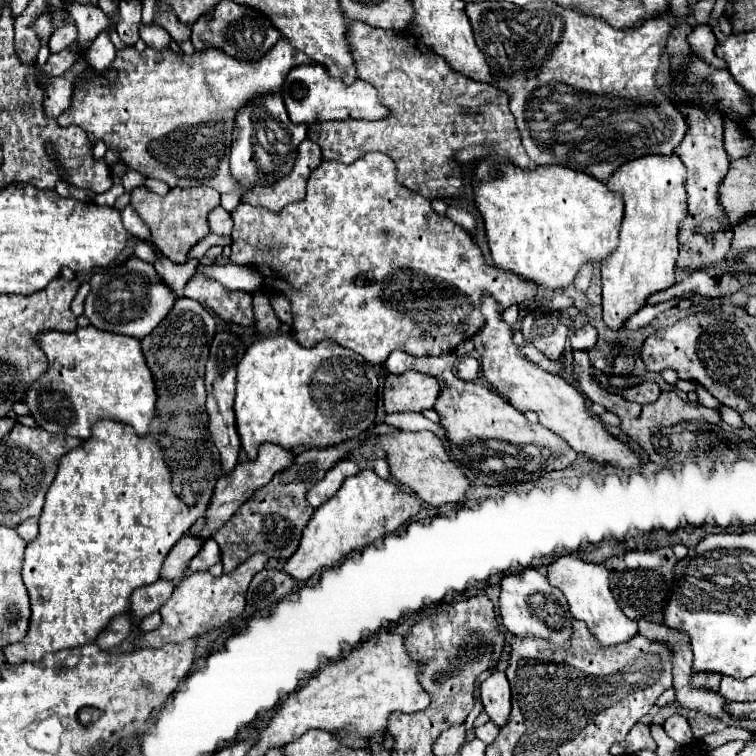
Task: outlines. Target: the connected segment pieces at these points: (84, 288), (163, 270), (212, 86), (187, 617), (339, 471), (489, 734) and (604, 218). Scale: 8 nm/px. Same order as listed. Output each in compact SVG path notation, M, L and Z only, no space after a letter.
M82 282L78 294L76 294L74 302L72 302L72 312L74 312L76 316L82 316L82 314L84 314L84 300L86 300L86 296L88 296L88 290L90 290L90 284L88 284L88 282Z
M155 249L155 254L158 256L154 268L160 276L160 280L176 294L176 298L184 296L184 288L188 284L188 280L192 278L192 274L196 272L196 268L190 268L190 262L186 266L178 266L174 262L170 262L168 258L164 258L162 254Z
M284 36L262 58L254 62L238 60L224 54L222 50L212 48L188 56L176 54L170 48L146 48L140 54L134 46L126 46L116 52L116 60L112 62L112 68L118 70L118 82L114 86L106 86L106 78L100 78L98 82L84 82L82 86L78 86L74 90L70 108L58 116L58 124L76 124L86 132L92 144L96 140L104 140L106 146L120 148L120 158L146 178L156 178L166 182L168 186L180 188L206 184L224 194L234 190L234 182L228 170L228 156L236 114L240 112L240 108L260 96L282 94L284 78L294 66L300 64L312 64L312 60L304 52L298 52Z
M264 552L252 554L246 562L242 562L236 570L222 574L222 576L212 576L208 570L206 572L194 572L186 578L182 578L170 596L170 600L160 608L162 614L162 626L154 632L146 632L140 636L138 646L162 646L166 642L182 642L186 638L198 638L206 634L208 630L214 630L222 626L224 622L236 618L242 614L246 606L246 590L250 586L250 580L264 570L268 564L268 556Z
M352 460L336 462L336 466L332 466L332 470L328 470L328 474L320 482L312 484L312 488L308 490L308 502L314 508L322 506L326 500L330 500L338 492L342 480L350 474L356 474L356 472L358 472L358 466Z
M486 722L484 726L480 726L480 728L476 728L476 738L480 738L482 742L486 742L486 744L492 744L494 740L496 740L496 736L498 736L498 726L494 724L494 722Z
M488 158L476 164L472 186L474 200L484 216L494 264L538 286L550 290L568 288L584 264L604 264L608 254L612 254L612 250L618 246L624 200L620 194L610 192L604 182L596 182L596 178L590 174L562 166L536 166L532 170L522 170L510 162Z

